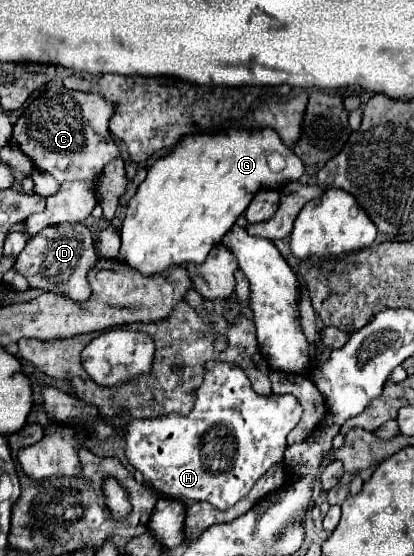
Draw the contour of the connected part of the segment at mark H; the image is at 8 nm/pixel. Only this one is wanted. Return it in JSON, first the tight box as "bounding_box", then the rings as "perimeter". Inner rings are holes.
{"bounding_box":[126,362,302,510],"perimeter":[[[212,362],[204,372],[204,382],[196,392],[196,404],[190,414],[164,414],[154,420],[134,420],[126,430],[126,462],[136,468],[144,482],[158,496],[170,500],[210,502],[216,510],[226,510],[244,498],[254,482],[264,476],[272,464],[280,462],[286,450],[286,436],[298,424],[302,406],[294,396],[260,396],[252,390],[246,372],[230,362]]]}

